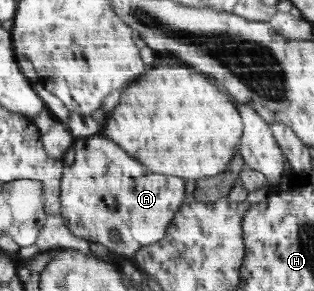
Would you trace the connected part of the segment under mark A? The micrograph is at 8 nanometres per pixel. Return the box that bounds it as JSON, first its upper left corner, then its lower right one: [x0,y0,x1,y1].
[60,135,185,260]

